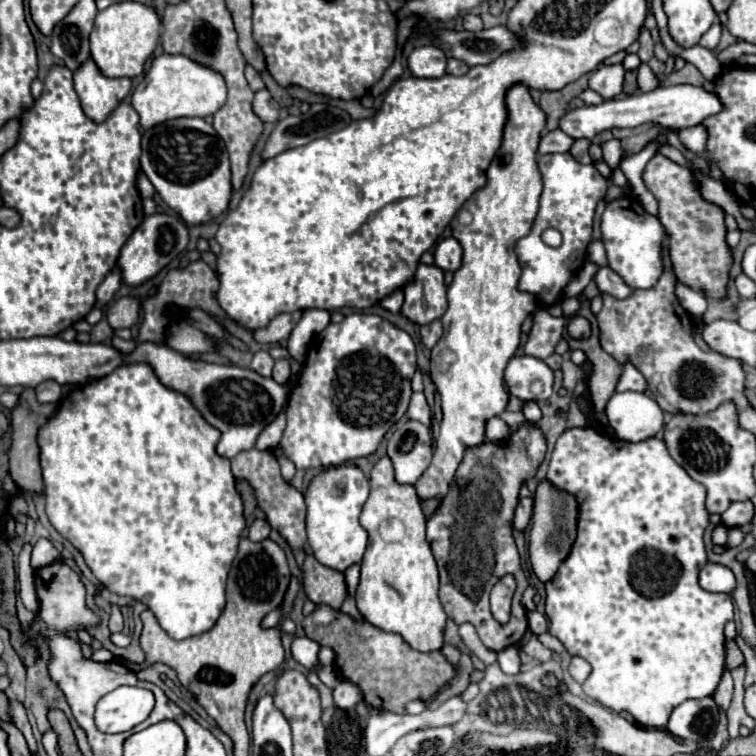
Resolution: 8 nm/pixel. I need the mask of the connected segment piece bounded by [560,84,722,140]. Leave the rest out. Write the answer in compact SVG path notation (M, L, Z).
M660 86L652 92L638 92L632 96L624 96L624 98L612 98L606 100L598 106L584 106L584 108L576 108L570 110L562 120L560 120L560 130L564 130L568 136L572 138L594 138L598 132L604 130L612 130L612 128L638 128L646 122L654 122L660 124L668 130L684 130L684 128L692 128L696 124L700 124L704 118L716 114L722 110L720 100L706 88L698 88L698 86Z

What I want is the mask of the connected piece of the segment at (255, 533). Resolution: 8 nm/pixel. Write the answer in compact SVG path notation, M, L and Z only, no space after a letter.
M254 520L252 526L250 526L248 538L252 542L262 542L264 538L268 538L268 534L270 534L270 524L266 520Z

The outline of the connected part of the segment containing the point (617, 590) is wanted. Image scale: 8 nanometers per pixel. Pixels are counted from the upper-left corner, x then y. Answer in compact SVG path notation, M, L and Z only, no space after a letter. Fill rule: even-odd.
M570 428L566 430L550 456L548 466L548 482L556 486L556 490L568 490L580 502L580 522L576 526L576 542L572 544L572 550L568 558L560 564L558 572L552 580L546 582L546 616L550 620L550 634L556 636L572 656L582 656L590 662L592 674L582 684L584 694L592 700L600 702L602 706L614 710L614 712L628 712L634 716L634 720L648 728L664 728L668 722L670 712L690 698L706 698L712 696L716 690L720 676L724 672L724 624L734 618L734 604L728 594L712 594L698 586L698 572L708 562L706 550L704 550L704 532L708 528L708 510L704 506L706 490L696 480L692 480L682 466L678 466L672 456L668 454L664 442L660 438L648 438L642 442L622 442L622 440L610 440L602 434L598 434L594 428Z

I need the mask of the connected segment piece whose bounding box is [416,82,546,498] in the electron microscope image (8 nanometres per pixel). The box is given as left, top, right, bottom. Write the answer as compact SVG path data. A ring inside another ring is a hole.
M516 82L506 92L508 120L504 126L502 146L488 168L488 184L480 188L464 210L472 214L472 222L460 224L454 220L452 236L464 250L462 266L454 272L454 282L448 288L448 310L440 318L444 336L432 348L430 374L442 398L442 424L436 438L432 464L416 482L420 498L442 498L452 482L452 476L462 462L466 446L484 442L484 422L498 416L508 404L504 388L504 368L520 344L520 326L536 310L536 298L518 292L520 262L514 246L532 230L542 194L542 178L536 162L540 132L546 128L546 112L534 102L530 88Z

